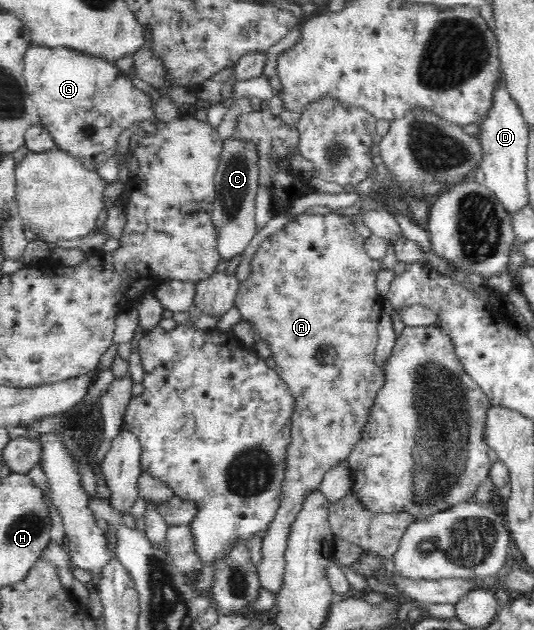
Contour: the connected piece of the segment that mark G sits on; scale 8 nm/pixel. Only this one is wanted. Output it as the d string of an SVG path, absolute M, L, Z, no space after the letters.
M31 45L23 57L27 93L36 104L40 123L52 134L56 149L67 152L84 168L95 171L105 163L116 147L116 135L124 129L124 123L150 119L153 112L153 99L134 86L129 74L119 73L118 68L109 61L76 52L70 48L48 48Z

